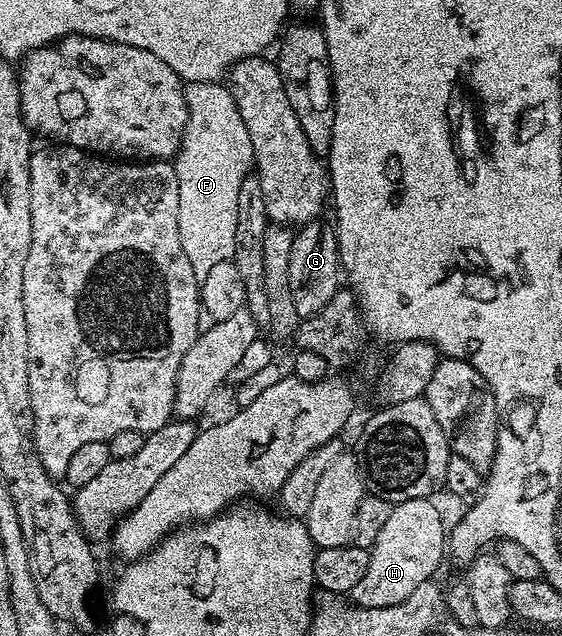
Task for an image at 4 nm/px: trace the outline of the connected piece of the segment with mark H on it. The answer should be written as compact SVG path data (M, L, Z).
M431 498L402 501L395 504L386 525L382 525L382 533L370 548L368 556L368 572L358 585L350 592L350 599L358 607L389 607L398 605L414 593L423 583L433 578L432 574L440 567L444 559L444 519L438 508L432 504Z

